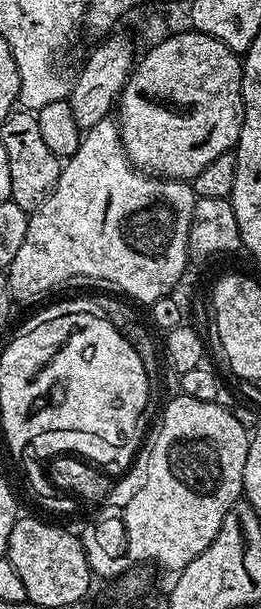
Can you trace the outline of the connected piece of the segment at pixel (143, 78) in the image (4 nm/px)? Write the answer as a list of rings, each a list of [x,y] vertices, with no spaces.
[[[193,30],[174,35],[171,33],[148,50],[141,62],[139,59],[135,63],[132,73],[128,75],[128,83],[120,93],[118,125],[124,151],[137,170],[161,178],[194,179],[202,168],[206,168],[206,164],[218,160],[218,156],[235,151],[244,123],[241,59],[220,40]]]

